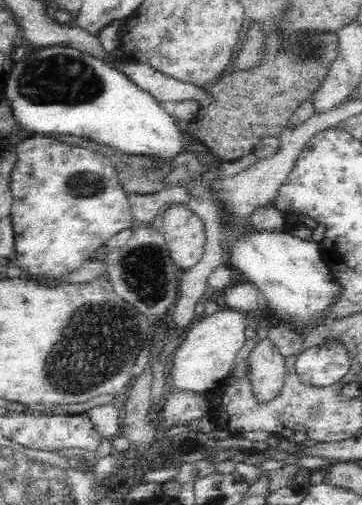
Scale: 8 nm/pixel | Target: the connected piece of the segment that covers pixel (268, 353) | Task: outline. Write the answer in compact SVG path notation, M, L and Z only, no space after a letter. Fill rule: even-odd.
M268 339L260 341L248 354L245 370L252 400L256 403L275 399L285 385L284 357Z

